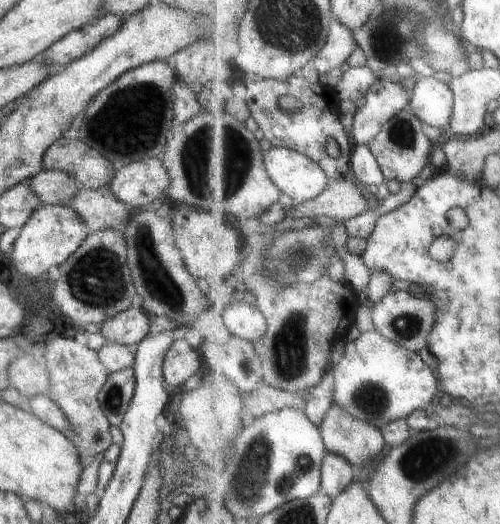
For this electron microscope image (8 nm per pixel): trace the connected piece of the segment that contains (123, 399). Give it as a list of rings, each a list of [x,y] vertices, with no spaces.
[[[132,368],[109,373],[104,386],[98,392],[98,403],[112,426],[120,426],[124,414],[132,402],[135,391],[135,376]]]

